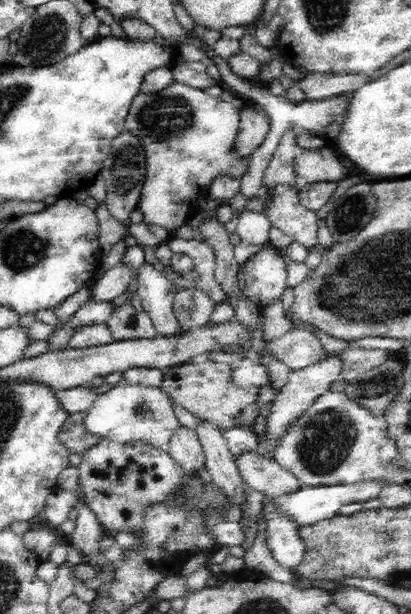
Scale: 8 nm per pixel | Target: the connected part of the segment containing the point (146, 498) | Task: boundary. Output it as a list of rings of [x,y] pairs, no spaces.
[[[101,440],[82,454],[77,468],[77,492],[88,508],[96,513],[98,523],[107,536],[140,530],[145,507],[172,499],[174,491],[184,481],[184,471],[172,456],[160,450],[160,447],[140,441],[120,443]]]

